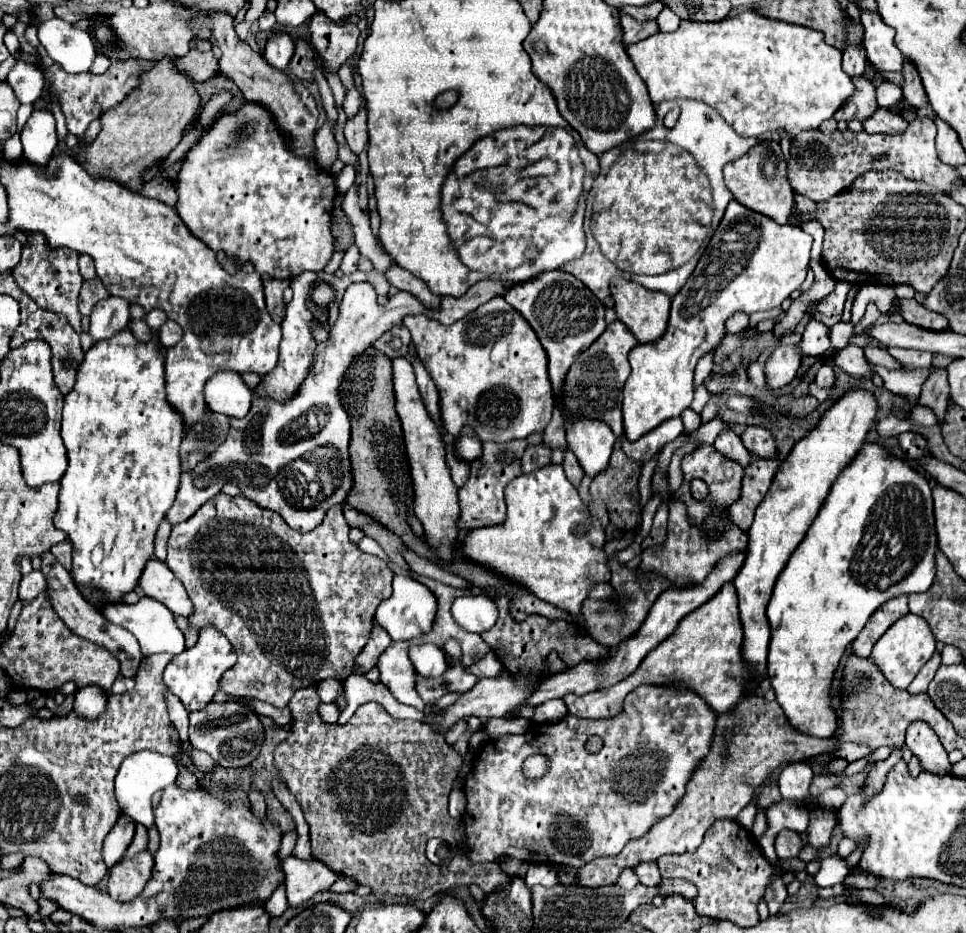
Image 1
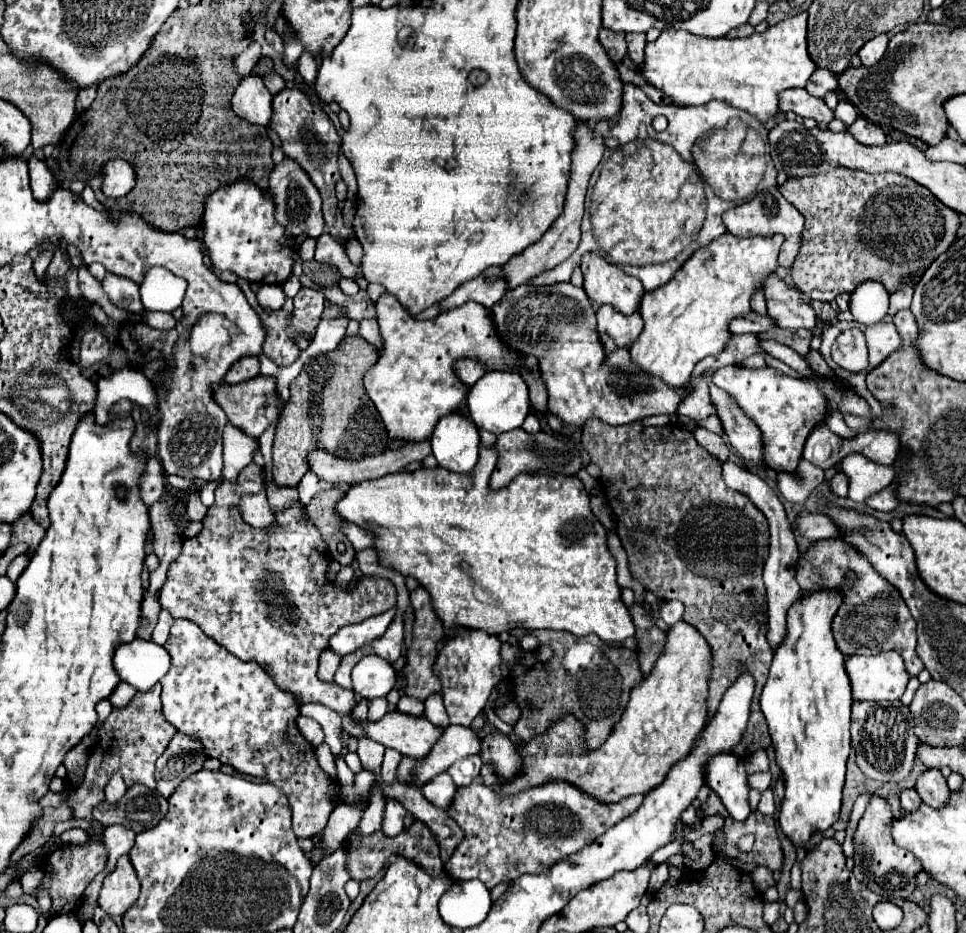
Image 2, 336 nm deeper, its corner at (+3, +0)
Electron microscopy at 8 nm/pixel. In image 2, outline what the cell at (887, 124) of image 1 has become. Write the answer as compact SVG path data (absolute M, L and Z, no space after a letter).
M857 117L857 121L847 131L855 137L855 141L863 145L885 145L885 133L881 127L863 117Z

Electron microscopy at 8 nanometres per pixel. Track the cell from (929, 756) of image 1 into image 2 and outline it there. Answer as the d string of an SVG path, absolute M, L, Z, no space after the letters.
M927 769L923 775L919 775L915 789L921 795L923 803L933 807L933 809L943 807L947 803L947 799L949 799L947 781L939 773L939 769Z

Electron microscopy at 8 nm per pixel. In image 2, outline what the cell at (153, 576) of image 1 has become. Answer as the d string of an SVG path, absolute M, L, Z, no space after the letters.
M187 619L175 621L165 649L171 655L171 667L161 679L167 723L199 741L207 757L215 757L243 775L263 775L271 785L283 789L291 803L297 837L321 833L335 807L331 807L331 791L327 791L329 775L319 767L315 747L297 729L297 699L279 691L259 663L237 659Z

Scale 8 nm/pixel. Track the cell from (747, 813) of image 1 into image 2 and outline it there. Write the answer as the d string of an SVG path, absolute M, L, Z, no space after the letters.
M763 771L763 773L753 773L749 777L749 785L753 789L759 789L759 791L765 791L769 785L771 785L771 771Z

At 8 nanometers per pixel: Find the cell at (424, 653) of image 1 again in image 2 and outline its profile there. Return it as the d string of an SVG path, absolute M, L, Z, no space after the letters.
M403 695L397 703L397 711L405 713L405 715L415 715L415 717L421 717L423 715L423 703L419 699L413 699L413 697L407 697Z

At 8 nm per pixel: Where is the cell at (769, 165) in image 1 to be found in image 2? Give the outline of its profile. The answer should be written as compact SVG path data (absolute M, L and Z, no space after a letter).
M771 187L767 191L761 191L757 193L751 201L739 205L739 207L733 207L729 211L725 211L723 215L723 223L727 227L727 231L731 235L761 235L761 237L771 237L771 235L783 235L785 241L783 241L783 247L781 247L781 253L778 256L778 264L783 267L789 267L791 263L795 261L797 253L799 253L799 247L801 247L801 233L803 233L803 215L783 199L783 195L779 193L777 187Z

